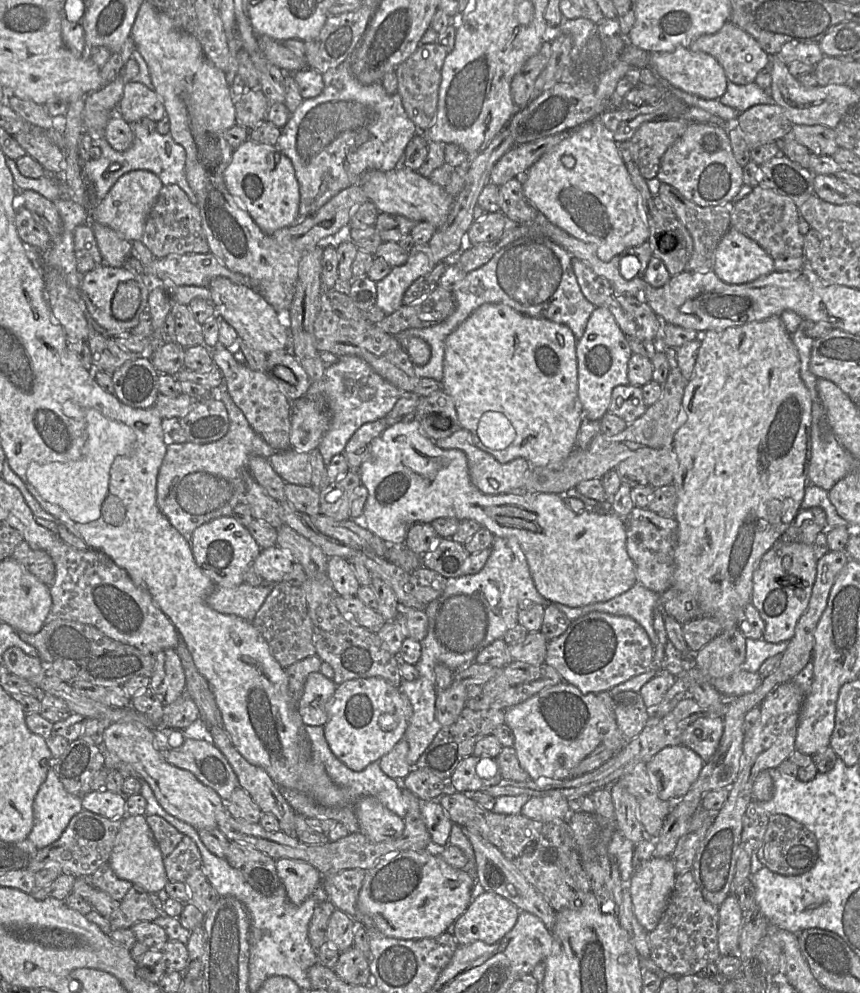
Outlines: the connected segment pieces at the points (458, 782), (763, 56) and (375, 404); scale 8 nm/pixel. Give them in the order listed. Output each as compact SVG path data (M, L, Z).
M470 755L463 759L457 766L448 784L450 790L456 792L482 792L488 786L498 784L501 780L500 767L497 761L493 761L496 774L492 777L480 777L476 772L476 766L484 758Z
M730 21L714 34L704 34L692 41L689 49L695 52L705 52L713 56L723 67L727 80L737 85L754 83L758 73L769 64L767 54L759 43L746 31Z
M342 356L326 366L320 381L312 382L306 397L323 397L330 414L330 423L318 450L328 466L331 459L344 452L349 439L363 424L386 417L402 392L377 374L371 366L357 356Z

